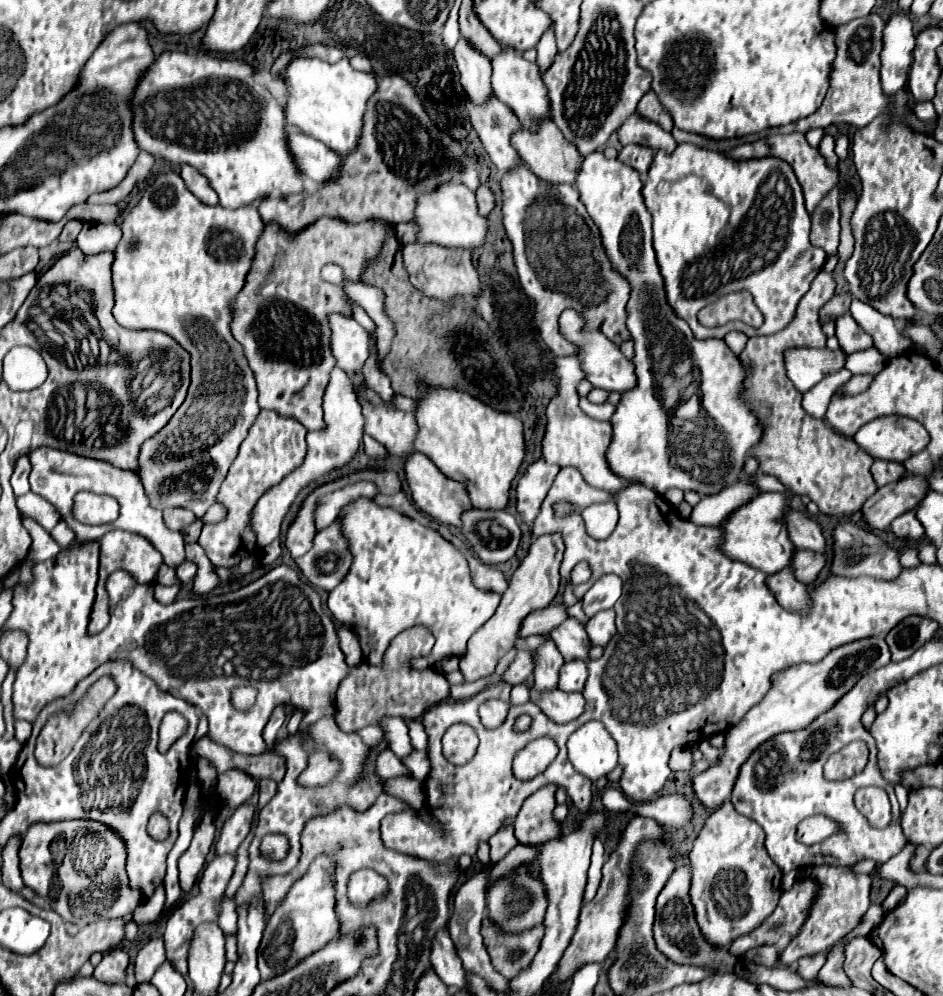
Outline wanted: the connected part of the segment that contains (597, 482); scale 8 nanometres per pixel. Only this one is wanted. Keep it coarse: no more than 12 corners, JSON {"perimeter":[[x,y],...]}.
{"perimeter":[[576,356],[556,358],[542,458],[600,490],[632,482],[608,470],[610,422],[586,416]]}

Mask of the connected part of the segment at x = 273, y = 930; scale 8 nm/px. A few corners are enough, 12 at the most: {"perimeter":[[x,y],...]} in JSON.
{"perimeter":[[316,856],[266,924],[264,980],[340,934],[336,862]]}

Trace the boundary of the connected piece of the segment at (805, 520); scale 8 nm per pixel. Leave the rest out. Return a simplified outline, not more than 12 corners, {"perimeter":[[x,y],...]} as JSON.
{"perimeter":[[788,508],[786,528],[796,548],[824,552],[820,526]]}

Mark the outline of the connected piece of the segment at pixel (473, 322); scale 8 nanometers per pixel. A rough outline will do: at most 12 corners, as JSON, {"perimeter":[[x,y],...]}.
{"perimeter":[[396,236],[362,274],[396,328],[378,360],[394,392],[418,380],[520,410],[498,334],[466,298],[412,288]]}

